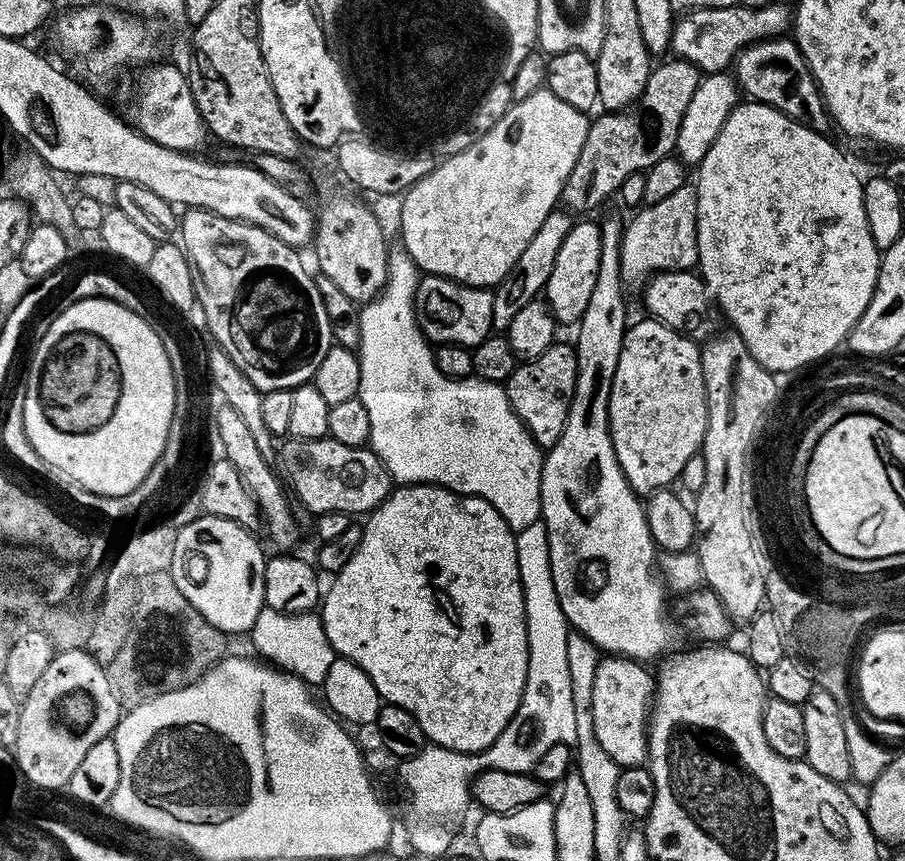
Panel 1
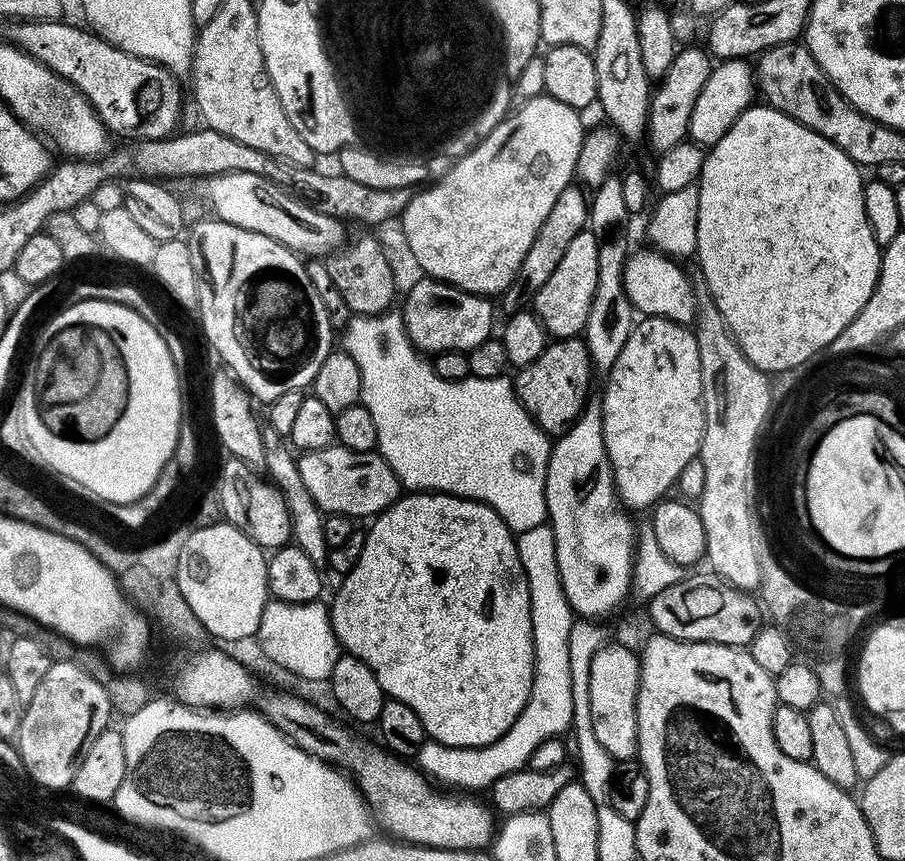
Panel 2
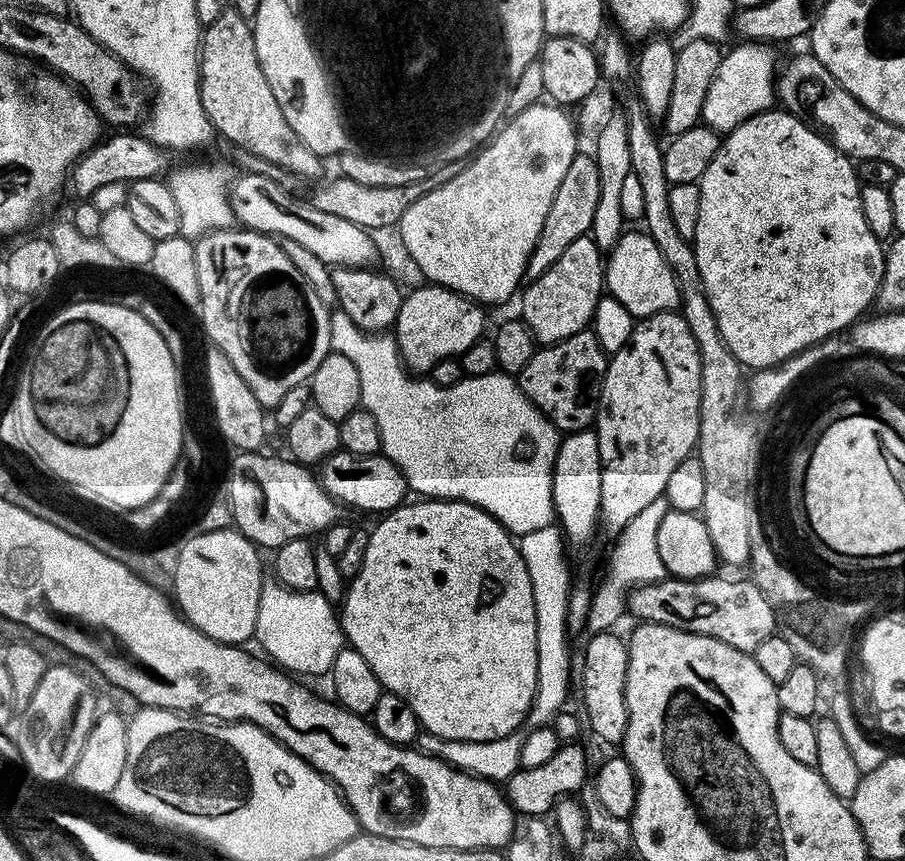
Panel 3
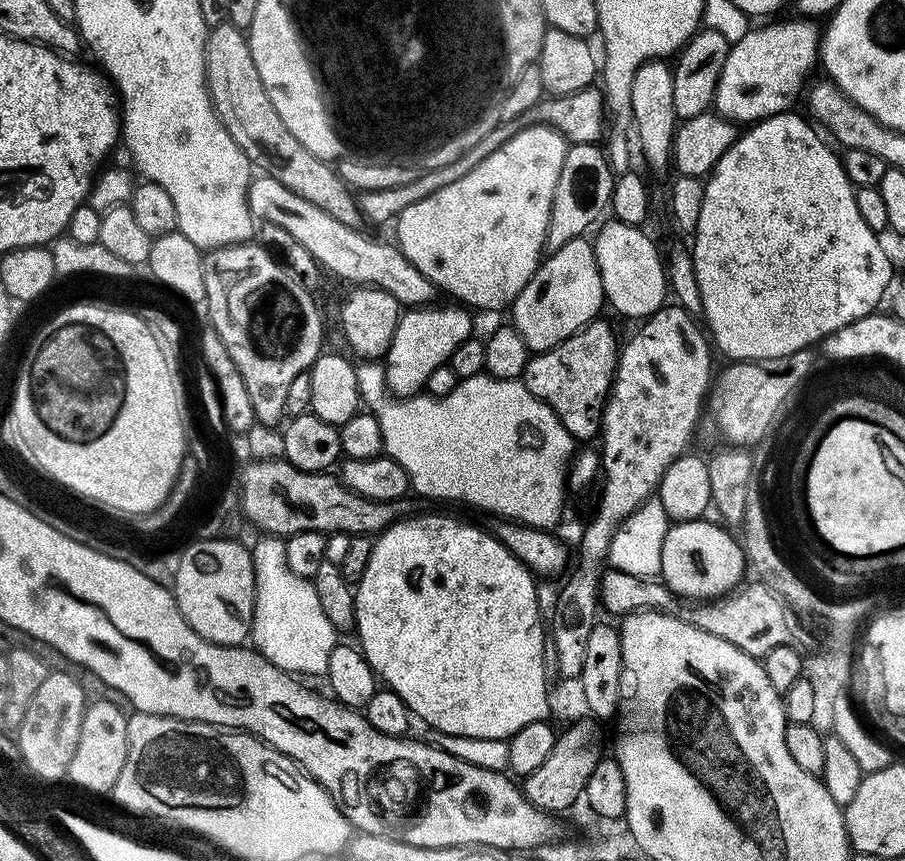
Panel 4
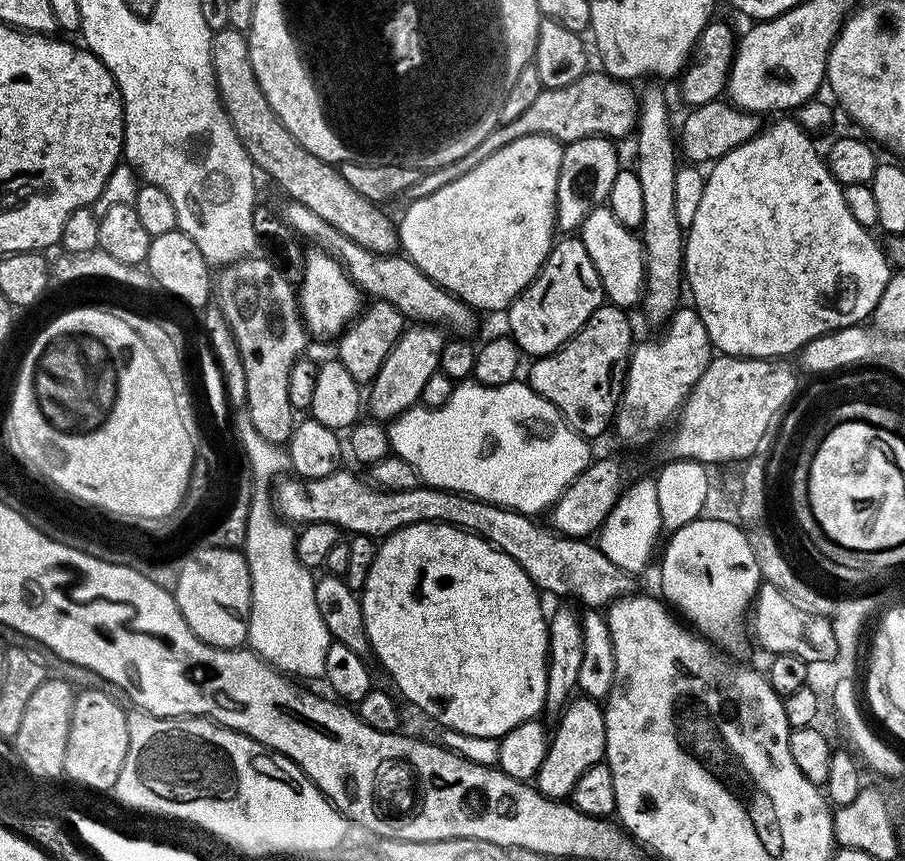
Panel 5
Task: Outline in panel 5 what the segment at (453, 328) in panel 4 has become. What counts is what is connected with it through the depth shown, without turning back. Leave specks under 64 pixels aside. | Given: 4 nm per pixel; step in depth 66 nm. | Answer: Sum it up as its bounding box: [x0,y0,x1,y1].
[366,322,445,422]

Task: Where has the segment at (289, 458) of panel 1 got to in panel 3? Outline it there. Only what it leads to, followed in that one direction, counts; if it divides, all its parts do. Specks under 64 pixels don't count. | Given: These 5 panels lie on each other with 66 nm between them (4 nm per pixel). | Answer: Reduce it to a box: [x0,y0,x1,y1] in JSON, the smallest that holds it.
[318,450,410,514]

